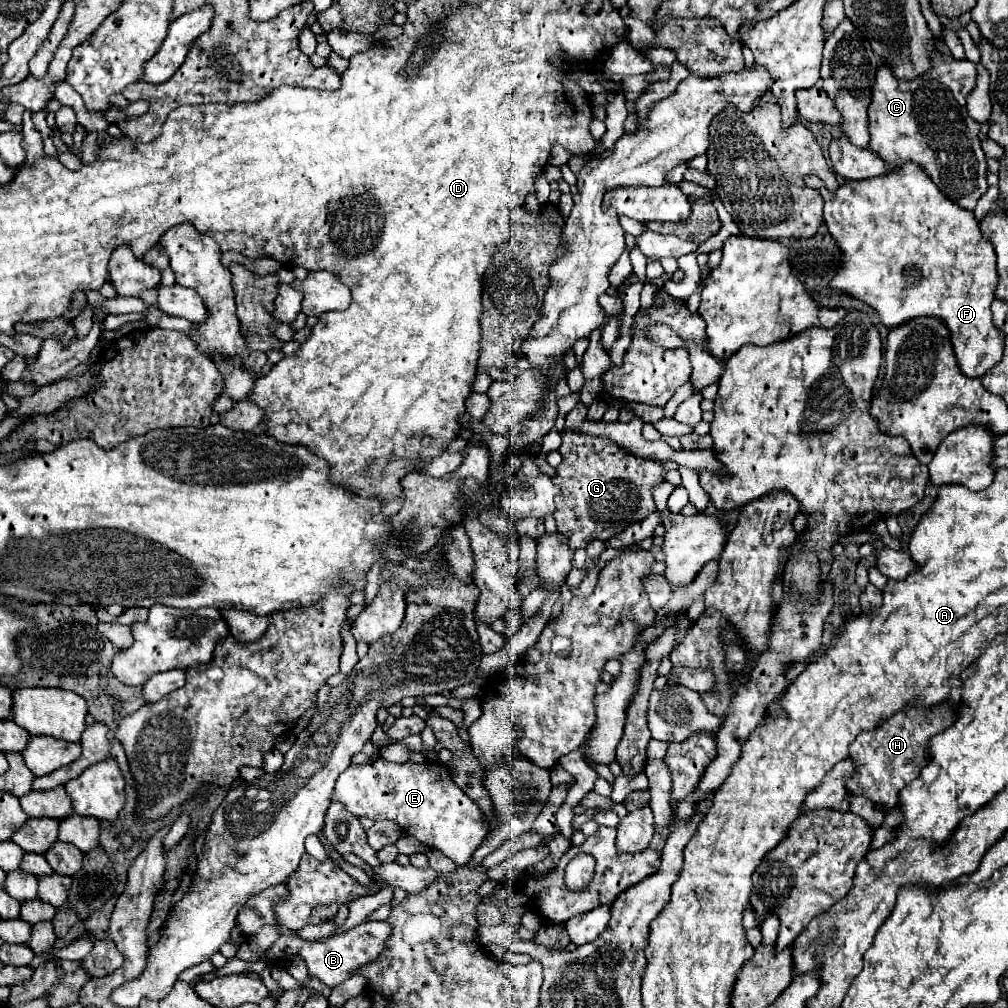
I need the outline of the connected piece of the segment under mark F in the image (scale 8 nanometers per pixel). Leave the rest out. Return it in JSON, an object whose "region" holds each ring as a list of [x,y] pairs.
{"region":[[[902,162],[880,178],[844,182],[834,192],[828,192],[824,184],[814,184],[814,188],[818,188],[824,198],[824,220],[828,232],[844,252],[832,288],[868,302],[878,310],[880,320],[888,328],[916,316],[942,318],[952,332],[952,346],[960,370],[966,376],[982,376],[1002,358],[1004,332],[994,324],[990,310],[998,282],[996,252],[992,250],[992,242],[980,234],[974,212],[956,206],[956,202],[940,194],[936,184],[928,174],[924,174],[924,168],[916,162]]]}

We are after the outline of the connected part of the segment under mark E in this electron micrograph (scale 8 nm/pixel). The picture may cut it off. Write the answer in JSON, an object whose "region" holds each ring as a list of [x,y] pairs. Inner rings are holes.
{"region":[[[376,758],[368,764],[350,764],[334,786],[332,800],[346,804],[354,816],[366,816],[372,820],[394,820],[400,828],[424,842],[426,846],[440,850],[458,866],[470,862],[474,850],[488,834],[486,818],[482,810],[472,802],[450,778],[444,764],[394,764],[386,758]]]}

